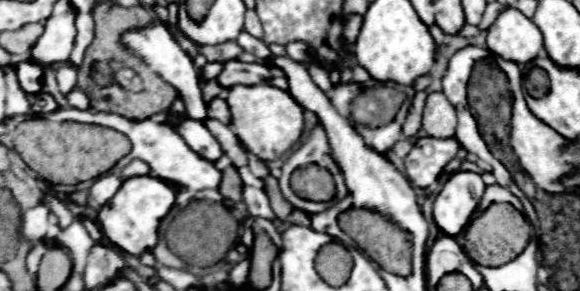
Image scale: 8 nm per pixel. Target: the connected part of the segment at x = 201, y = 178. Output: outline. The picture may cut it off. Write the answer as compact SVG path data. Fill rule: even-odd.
M56 109L54 113L42 115L46 119L52 121L76 121L76 123L92 123L92 125L104 125L104 127L112 127L120 133L124 133L132 147L134 147L134 159L142 159L150 165L150 175L154 177L162 177L164 181L172 181L184 189L190 191L202 191L202 189L218 189L222 183L222 171L216 169L216 165L212 161L206 161L204 157L200 157L198 153L194 153L186 141L176 133L176 129L168 123L156 123L154 119L146 119L146 121L130 121L124 119L120 115L112 115L112 113L100 113L94 109Z

